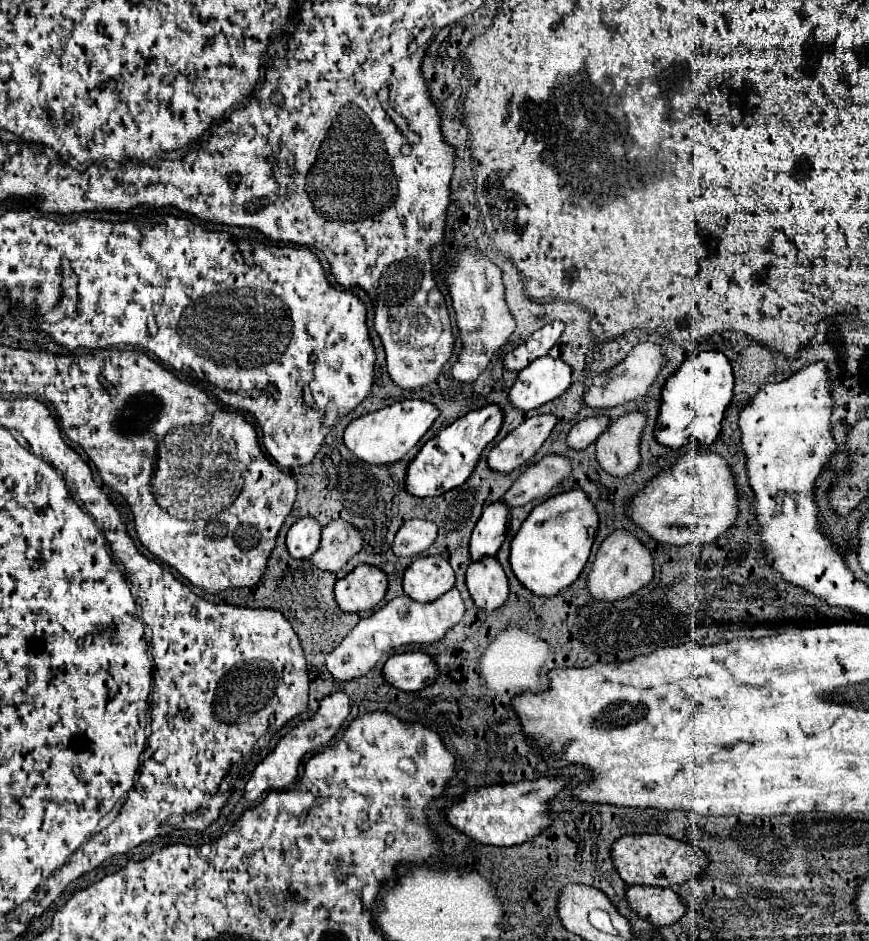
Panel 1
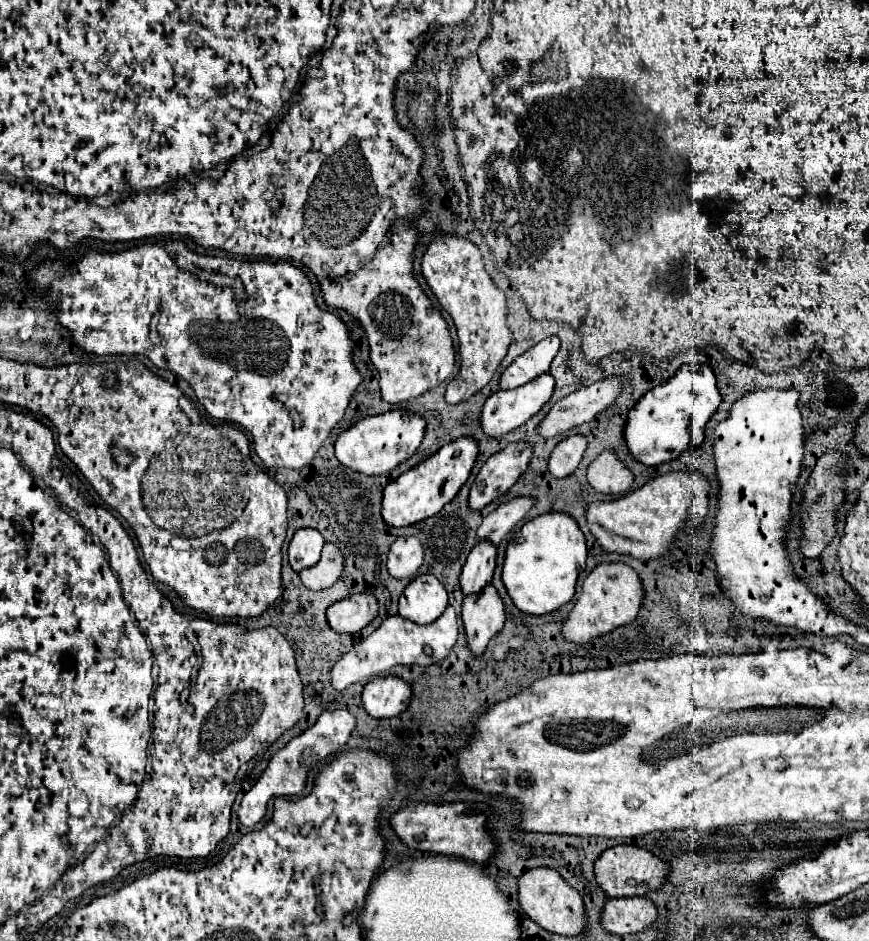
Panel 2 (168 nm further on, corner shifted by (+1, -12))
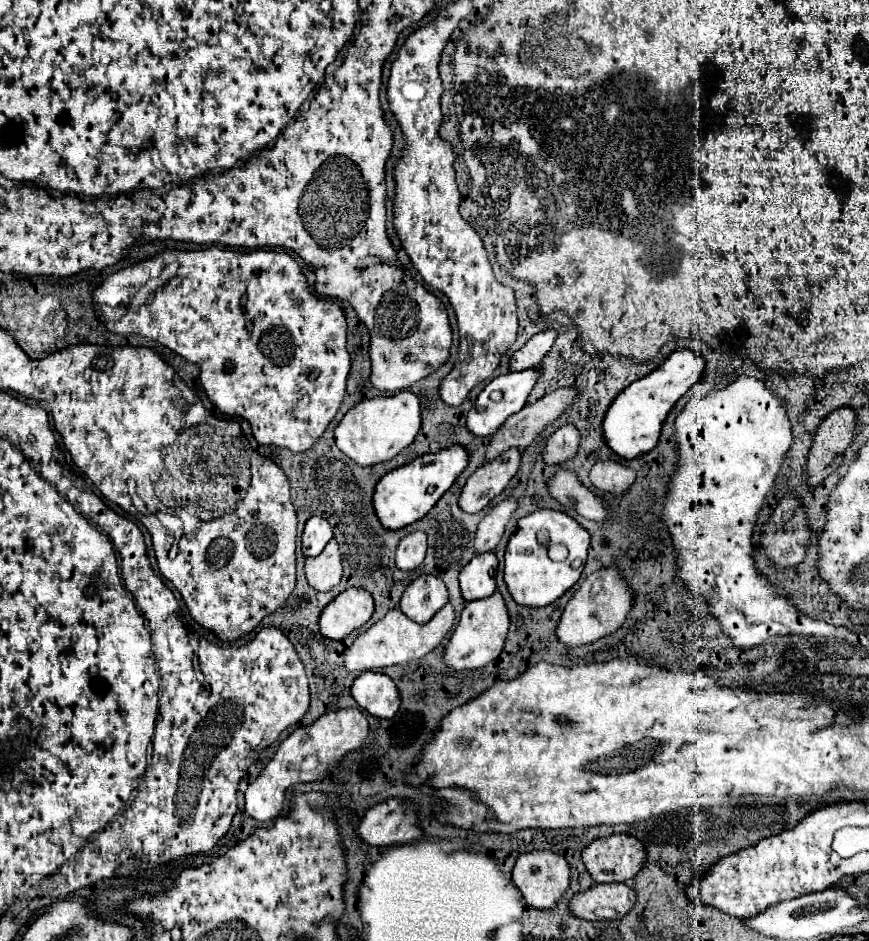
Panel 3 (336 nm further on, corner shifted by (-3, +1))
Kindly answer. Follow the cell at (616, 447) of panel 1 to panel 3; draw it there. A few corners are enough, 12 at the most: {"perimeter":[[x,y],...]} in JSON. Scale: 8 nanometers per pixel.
{"perimeter":[[614,460],[596,462],[590,482],[612,496],[624,494],[636,472]]}

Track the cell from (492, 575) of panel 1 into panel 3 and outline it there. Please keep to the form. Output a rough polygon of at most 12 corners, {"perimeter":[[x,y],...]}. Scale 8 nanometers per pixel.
{"perimeter":[[498,590],[466,604],[446,644],[452,670],[500,656],[510,618]]}

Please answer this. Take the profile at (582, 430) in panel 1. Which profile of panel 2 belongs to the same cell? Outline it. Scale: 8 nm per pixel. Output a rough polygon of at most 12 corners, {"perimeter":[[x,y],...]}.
{"perimeter":[[570,435],[556,445],[548,471],[568,477],[586,453],[588,439]]}

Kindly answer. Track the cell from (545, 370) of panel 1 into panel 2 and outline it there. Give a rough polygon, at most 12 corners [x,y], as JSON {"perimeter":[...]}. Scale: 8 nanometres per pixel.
{"perimeter":[[554,377],[498,391],[480,415],[484,433],[502,437],[550,401]]}

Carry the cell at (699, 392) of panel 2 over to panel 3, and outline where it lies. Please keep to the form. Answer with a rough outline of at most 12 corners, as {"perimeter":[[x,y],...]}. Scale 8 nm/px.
{"perimeter":[[684,348],[626,386],[602,422],[624,460],[650,452],[662,422],[702,378]]}

